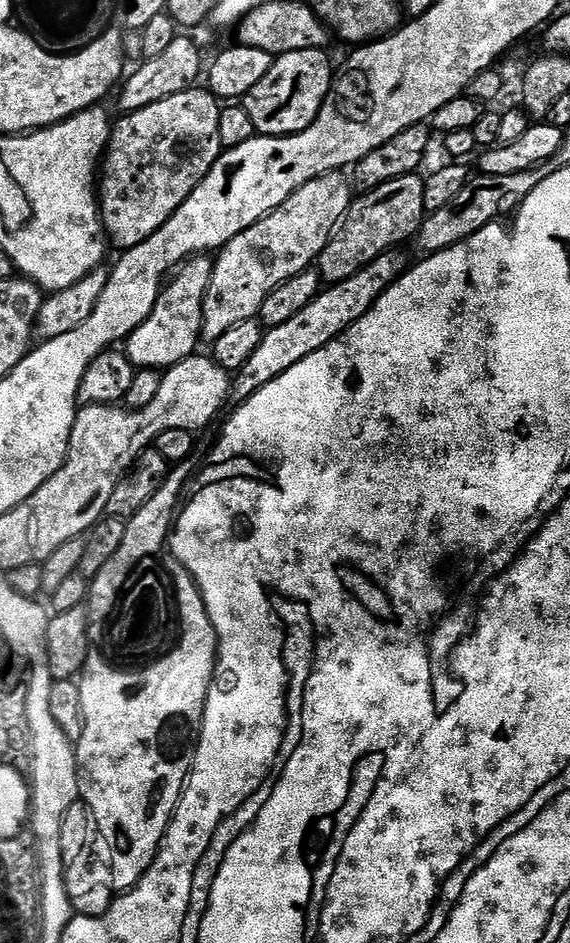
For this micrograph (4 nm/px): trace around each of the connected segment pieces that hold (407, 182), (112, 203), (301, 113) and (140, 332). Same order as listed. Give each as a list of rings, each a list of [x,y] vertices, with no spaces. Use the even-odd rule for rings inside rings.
[[[420,174],[394,178],[394,182],[386,182],[373,192],[357,195],[344,215],[339,228],[333,232],[330,242],[326,242],[326,250],[322,250],[318,261],[320,279],[325,285],[346,282],[358,270],[362,270],[374,258],[383,252],[399,249],[408,239],[415,237],[424,224],[425,177]]]
[[[193,86],[182,94],[162,98],[162,102],[154,102],[137,112],[121,115],[121,120],[115,121],[102,157],[102,175],[98,180],[100,220],[104,223],[106,239],[113,249],[127,250],[146,242],[146,238],[153,236],[208,177],[222,151],[218,138],[221,107],[221,101],[207,87]]]
[[[311,48],[285,52],[273,59],[270,74],[266,74],[266,78],[262,78],[262,82],[258,82],[258,86],[254,86],[254,90],[250,90],[242,101],[259,135],[297,136],[316,121],[334,79],[334,68],[332,72],[328,54],[323,48]]]
[[[207,255],[194,256],[184,261],[179,271],[167,281],[150,318],[129,334],[126,341],[127,358],[137,369],[167,370],[197,351],[196,343],[202,340],[204,299],[210,286],[212,265],[213,261]]]

